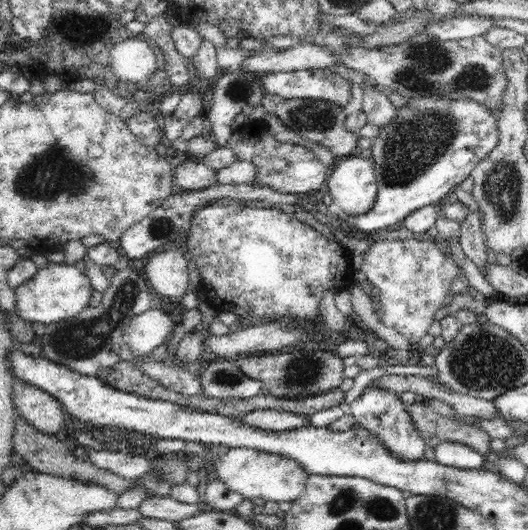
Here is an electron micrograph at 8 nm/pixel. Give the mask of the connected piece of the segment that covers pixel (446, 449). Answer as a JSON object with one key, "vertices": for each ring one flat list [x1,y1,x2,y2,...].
{"vertices":[[442,442,435,448,435,459,439,465,464,470,478,470,481,469,485,456,463,444]]}

